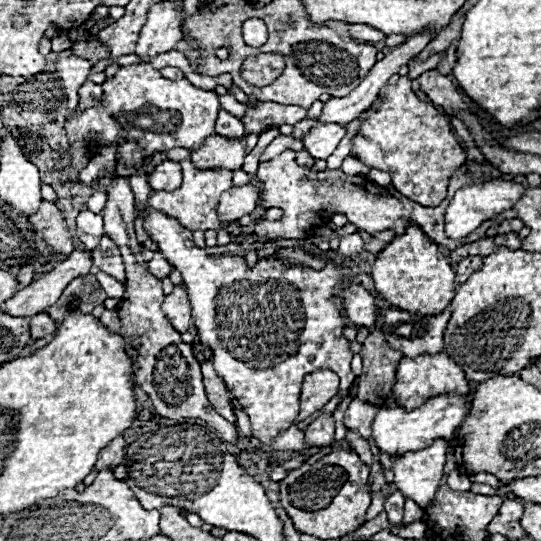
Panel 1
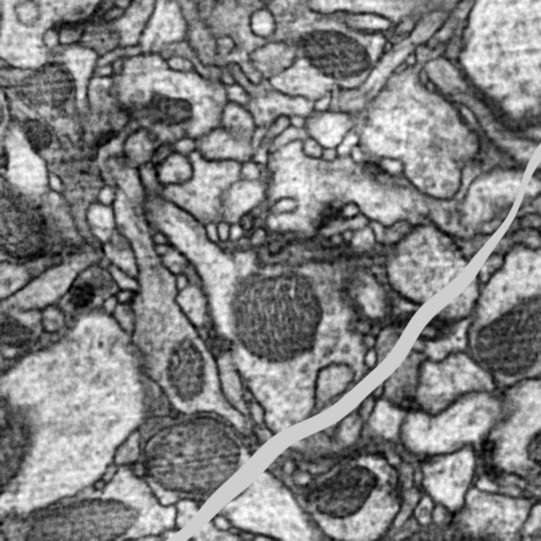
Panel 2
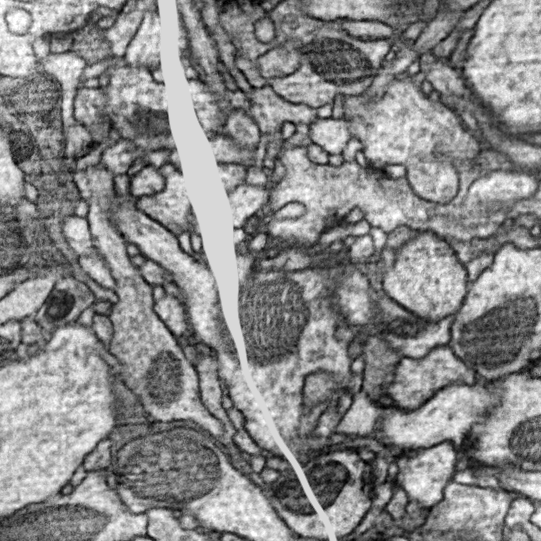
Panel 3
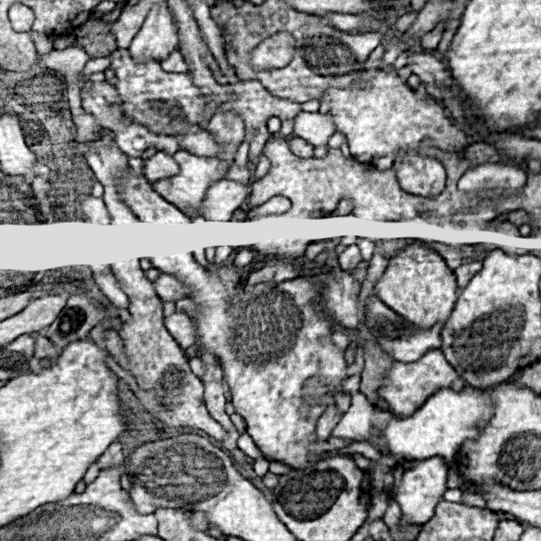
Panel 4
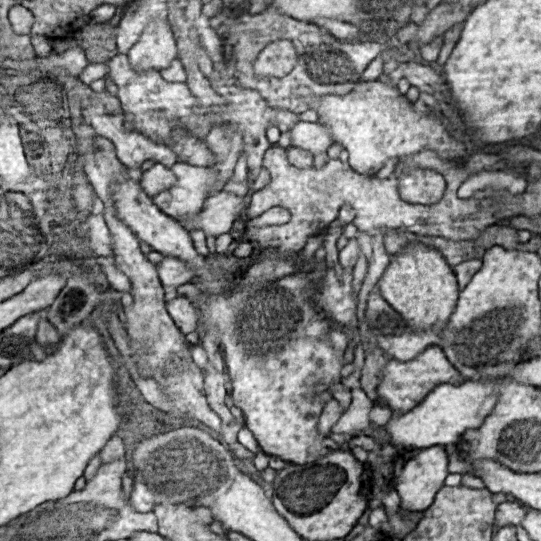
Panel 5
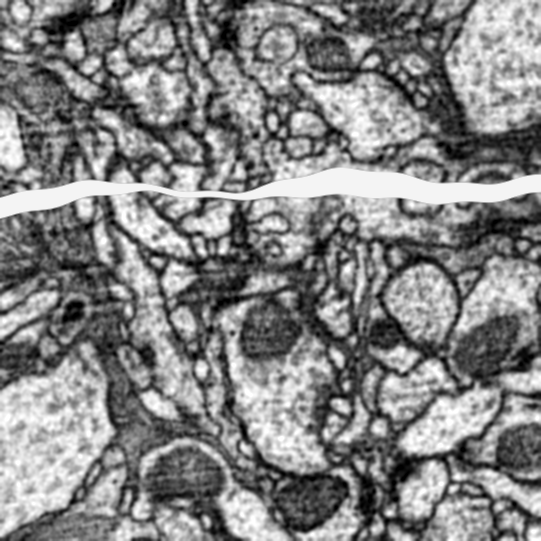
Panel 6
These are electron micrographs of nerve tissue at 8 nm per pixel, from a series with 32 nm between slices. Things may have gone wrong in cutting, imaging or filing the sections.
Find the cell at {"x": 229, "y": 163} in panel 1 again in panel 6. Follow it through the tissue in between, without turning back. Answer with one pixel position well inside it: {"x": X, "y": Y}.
{"x": 187, "y": 148}

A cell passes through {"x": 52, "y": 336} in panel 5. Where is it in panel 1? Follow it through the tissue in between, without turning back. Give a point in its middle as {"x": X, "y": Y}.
{"x": 41, "y": 325}

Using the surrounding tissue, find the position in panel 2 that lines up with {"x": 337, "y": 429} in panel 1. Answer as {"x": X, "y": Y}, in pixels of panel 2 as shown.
{"x": 364, "y": 432}

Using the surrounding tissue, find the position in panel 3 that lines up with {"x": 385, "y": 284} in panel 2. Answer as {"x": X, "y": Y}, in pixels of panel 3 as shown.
{"x": 379, "y": 290}

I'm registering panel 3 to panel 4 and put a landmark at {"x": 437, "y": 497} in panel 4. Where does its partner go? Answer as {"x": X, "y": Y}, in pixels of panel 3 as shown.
{"x": 446, "y": 481}

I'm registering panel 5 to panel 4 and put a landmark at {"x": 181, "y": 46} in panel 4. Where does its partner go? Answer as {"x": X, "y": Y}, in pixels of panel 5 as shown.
{"x": 181, "y": 55}

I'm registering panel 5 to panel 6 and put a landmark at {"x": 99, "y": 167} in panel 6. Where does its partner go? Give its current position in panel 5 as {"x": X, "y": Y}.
{"x": 99, "y": 174}

